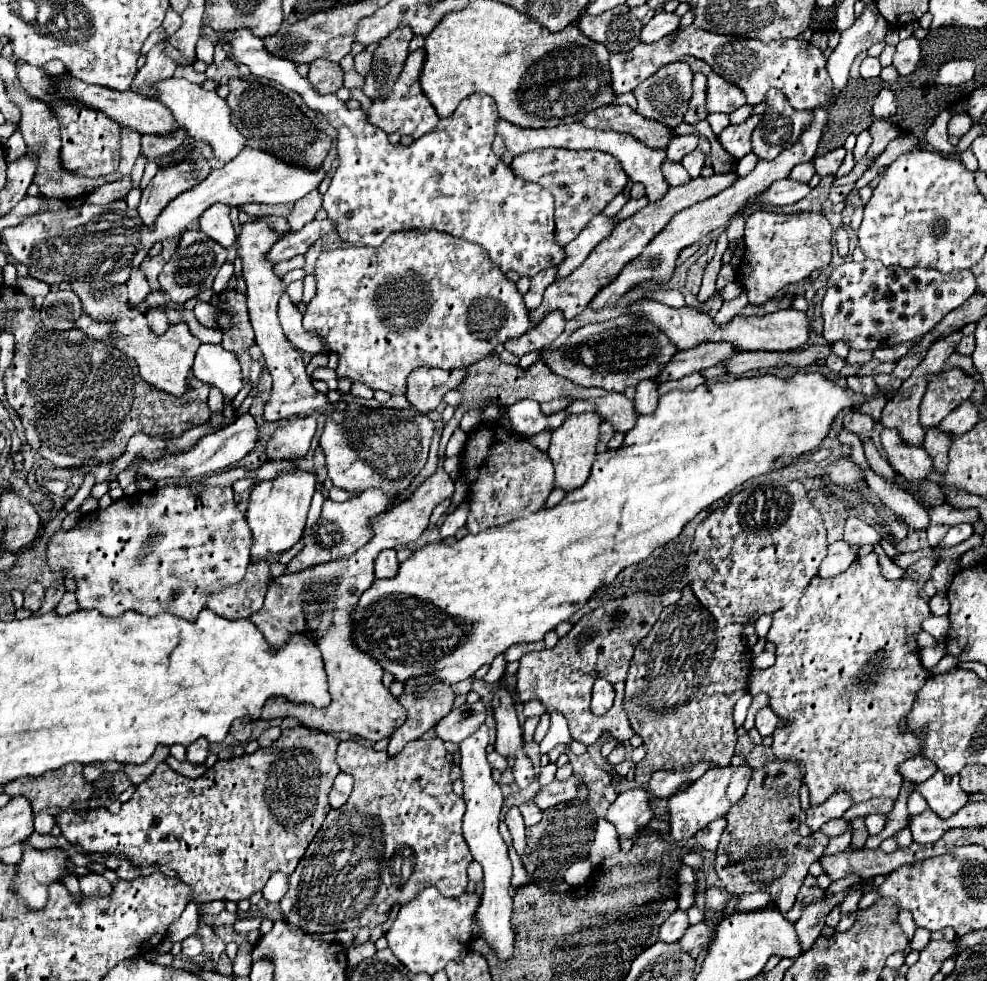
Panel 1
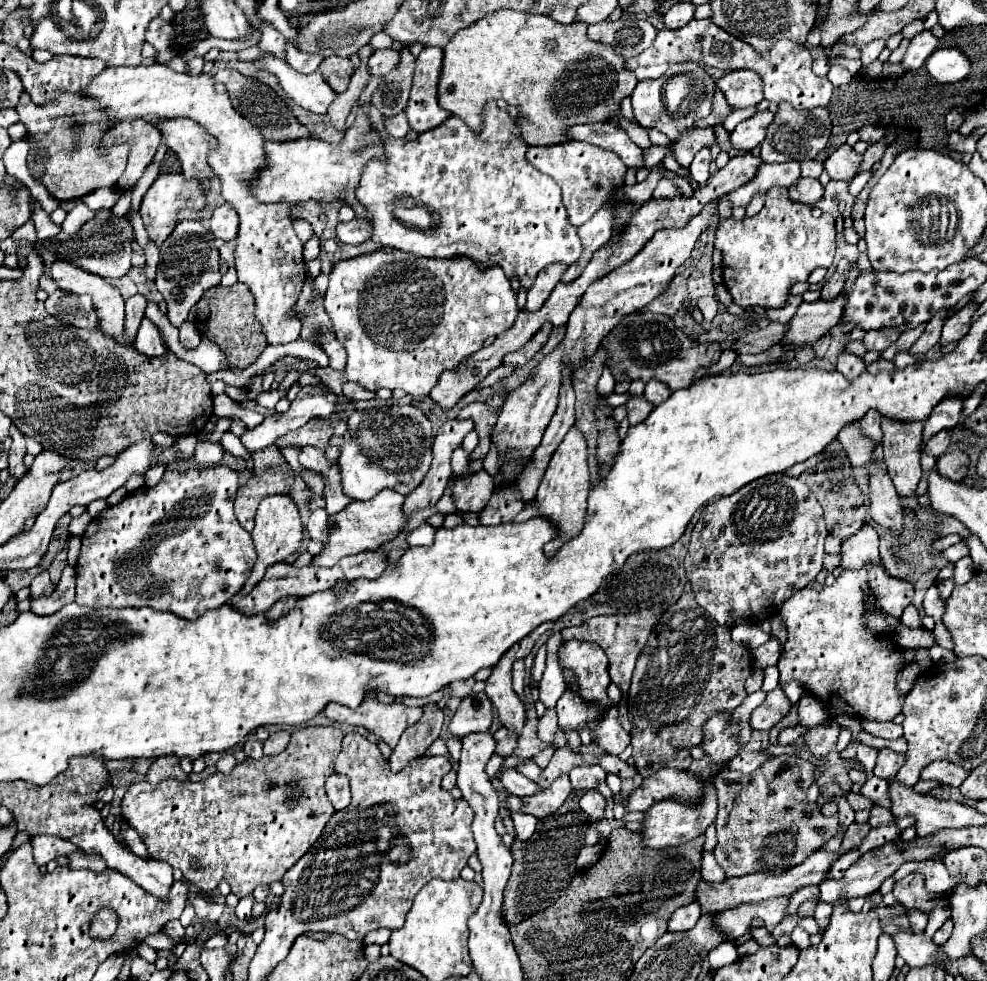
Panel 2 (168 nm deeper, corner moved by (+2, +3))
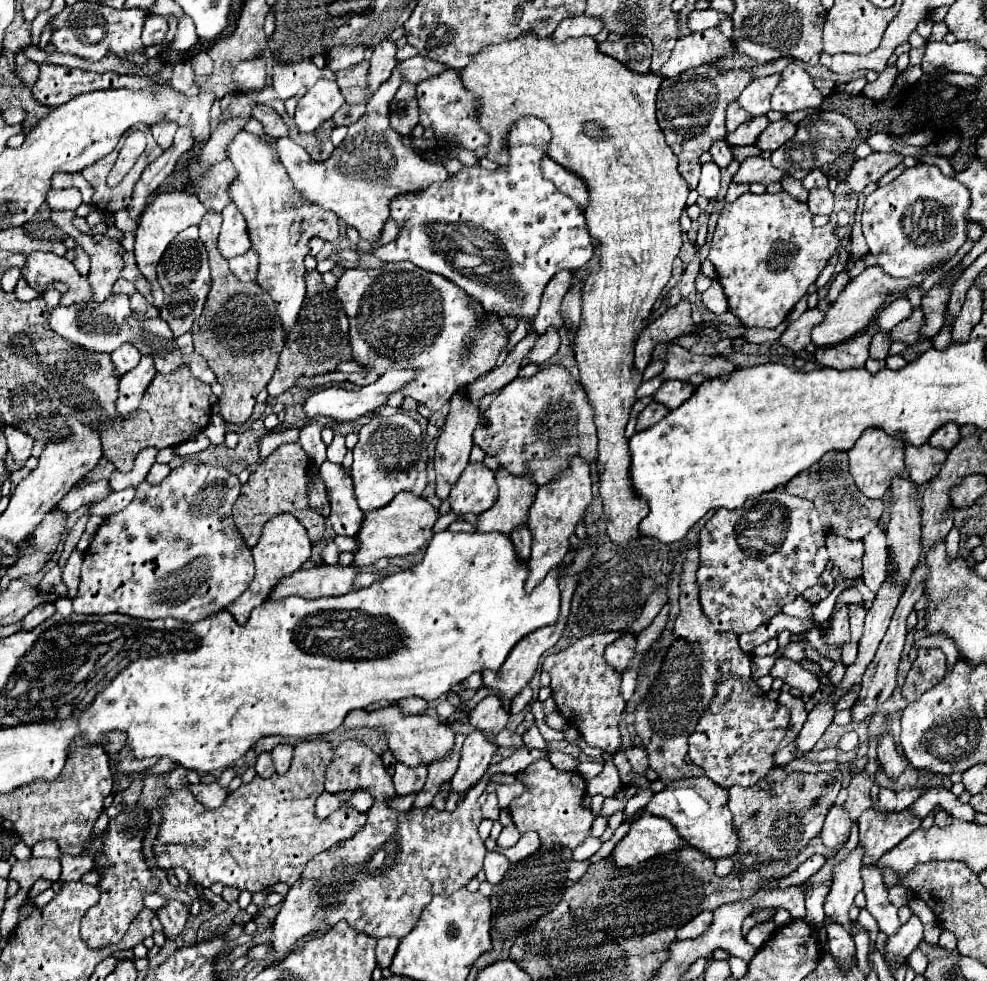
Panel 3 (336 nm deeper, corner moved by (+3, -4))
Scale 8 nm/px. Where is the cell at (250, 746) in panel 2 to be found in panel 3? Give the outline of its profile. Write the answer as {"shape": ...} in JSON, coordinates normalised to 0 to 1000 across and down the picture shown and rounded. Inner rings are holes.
{"shape":[[[264,768],[264,770],[260,772],[258,784],[260,784],[260,788],[262,788],[264,792],[277,790],[277,788],[279,788],[279,780],[277,780],[277,774],[275,774],[275,768]]]}

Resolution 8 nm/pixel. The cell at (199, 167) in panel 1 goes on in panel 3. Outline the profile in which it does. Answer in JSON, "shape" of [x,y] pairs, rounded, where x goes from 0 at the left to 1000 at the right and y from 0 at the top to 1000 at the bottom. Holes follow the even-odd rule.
{"shape":[[[187,195],[161,197],[157,201],[157,205],[153,209],[149,209],[149,213],[145,215],[145,219],[141,223],[141,231],[137,235],[137,264],[139,264],[139,272],[141,272],[143,280],[149,286],[157,286],[157,272],[159,272],[163,260],[167,258],[169,250],[173,248],[173,244],[177,244],[177,240],[183,238],[185,233],[189,233],[194,229],[202,229],[208,215],[210,213],[206,211],[206,207],[198,199],[189,199]]]}

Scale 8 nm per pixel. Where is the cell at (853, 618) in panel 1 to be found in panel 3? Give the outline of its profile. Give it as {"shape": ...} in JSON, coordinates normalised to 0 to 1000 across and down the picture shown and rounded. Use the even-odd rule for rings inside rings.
{"shape":[[[858,617],[852,619],[850,623],[846,623],[844,631],[840,635],[842,635],[842,641],[838,645],[834,645],[834,651],[838,655],[848,655],[848,657],[858,655],[860,653],[860,623],[858,623]]]}

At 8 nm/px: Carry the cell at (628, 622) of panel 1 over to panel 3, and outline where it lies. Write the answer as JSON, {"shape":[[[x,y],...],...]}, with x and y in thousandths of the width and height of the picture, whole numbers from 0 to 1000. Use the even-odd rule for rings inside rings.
{"shape":[[[633,645],[613,662],[613,672],[623,684],[629,684],[631,688],[641,672],[641,666],[643,666],[643,649]]]}

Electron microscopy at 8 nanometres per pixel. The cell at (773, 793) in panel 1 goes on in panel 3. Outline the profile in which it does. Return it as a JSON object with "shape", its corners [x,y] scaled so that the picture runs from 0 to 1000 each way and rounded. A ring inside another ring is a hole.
{"shape":[[[846,784],[842,788],[826,788],[826,790],[822,790],[822,788],[797,790],[795,788],[795,792],[789,792],[789,788],[787,788],[787,796],[781,796],[781,794],[783,794],[783,788],[779,788],[775,794],[771,794],[763,802],[741,802],[739,804],[739,825],[743,829],[745,845],[751,851],[751,857],[749,857],[751,870],[747,872],[747,876],[743,876],[745,886],[759,886],[769,880],[807,874],[810,867],[832,847],[834,837],[836,837],[840,825],[844,823],[846,812],[852,804],[852,786],[850,784]]]}

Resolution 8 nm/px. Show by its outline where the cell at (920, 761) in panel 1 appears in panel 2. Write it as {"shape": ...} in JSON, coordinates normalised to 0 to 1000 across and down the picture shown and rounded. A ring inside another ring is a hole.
{"shape":[[[944,777],[932,787],[932,795],[950,795],[960,801],[973,801],[979,791],[981,791],[981,785],[971,783],[965,777]]]}

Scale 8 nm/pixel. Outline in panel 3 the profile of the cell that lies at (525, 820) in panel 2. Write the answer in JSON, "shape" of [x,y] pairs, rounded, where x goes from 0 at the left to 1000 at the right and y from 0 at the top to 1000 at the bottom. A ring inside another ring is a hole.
{"shape":[[[534,847],[534,851],[532,851],[532,849],[528,851],[528,855],[524,857],[524,861],[512,865],[512,874],[514,874],[518,880],[524,880],[524,878],[530,878],[530,876],[534,876],[536,872],[540,872],[544,865],[546,865],[546,853],[544,853],[544,849]]]}

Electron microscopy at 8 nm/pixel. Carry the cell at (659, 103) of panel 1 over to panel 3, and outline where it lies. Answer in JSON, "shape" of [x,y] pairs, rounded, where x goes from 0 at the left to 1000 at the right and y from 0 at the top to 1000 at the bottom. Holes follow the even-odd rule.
{"shape":[[[710,66],[696,70],[682,81],[674,81],[666,95],[666,123],[674,136],[676,148],[688,160],[688,176],[696,185],[698,193],[706,191],[710,164],[708,160],[718,154],[726,142],[735,142],[735,111],[741,103],[747,103],[751,93],[763,83],[763,74],[757,70],[728,72],[724,66]]]}

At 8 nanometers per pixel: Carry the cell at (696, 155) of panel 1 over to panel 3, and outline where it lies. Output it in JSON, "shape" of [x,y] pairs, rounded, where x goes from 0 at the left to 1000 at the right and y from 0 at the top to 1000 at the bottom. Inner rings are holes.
{"shape":[[[712,166],[706,197],[714,203],[724,203],[728,197],[728,185],[730,185],[730,172],[724,166]]]}

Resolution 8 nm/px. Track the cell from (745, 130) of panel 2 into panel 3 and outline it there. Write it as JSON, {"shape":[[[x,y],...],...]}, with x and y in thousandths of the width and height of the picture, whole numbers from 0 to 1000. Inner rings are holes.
{"shape":[[[797,121],[785,123],[785,125],[781,125],[771,136],[771,140],[767,142],[767,150],[773,152],[773,154],[785,154],[787,150],[791,150],[793,146],[797,146],[805,138],[805,131],[807,131],[807,127],[803,127]]]}

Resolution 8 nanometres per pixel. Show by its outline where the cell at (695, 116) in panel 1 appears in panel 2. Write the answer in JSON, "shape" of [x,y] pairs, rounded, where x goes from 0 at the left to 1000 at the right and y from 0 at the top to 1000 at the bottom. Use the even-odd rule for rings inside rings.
{"shape":[[[729,92],[723,94],[723,100],[721,100],[721,114],[715,118],[715,120],[709,120],[705,122],[705,130],[707,128],[723,128],[723,126],[732,126],[734,120],[742,114],[742,110],[738,108],[736,100],[732,98]]]}

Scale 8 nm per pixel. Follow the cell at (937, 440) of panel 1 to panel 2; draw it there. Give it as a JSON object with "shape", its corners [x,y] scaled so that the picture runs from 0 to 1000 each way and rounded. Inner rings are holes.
{"shape":[[[971,457],[960,459],[960,461],[956,461],[954,465],[948,467],[948,479],[956,487],[967,489],[967,491],[975,491],[977,489],[979,481],[981,481],[981,473],[983,473],[981,465]]]}

